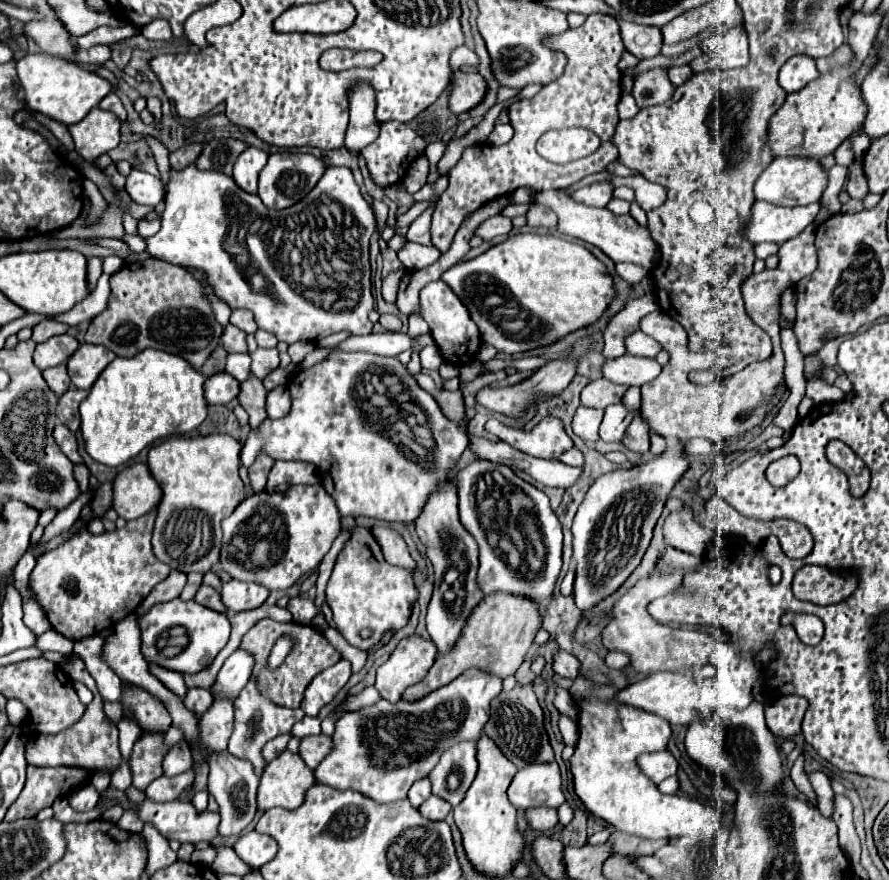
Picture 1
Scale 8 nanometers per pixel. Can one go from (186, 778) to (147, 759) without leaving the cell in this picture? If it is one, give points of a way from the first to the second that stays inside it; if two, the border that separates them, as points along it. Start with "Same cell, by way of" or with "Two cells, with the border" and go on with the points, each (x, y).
Two cells, with the border (145, 792), (150, 783), (153, 783), (155, 780), (158, 780), (159, 778), (161, 778), (162, 775), (165, 774)

